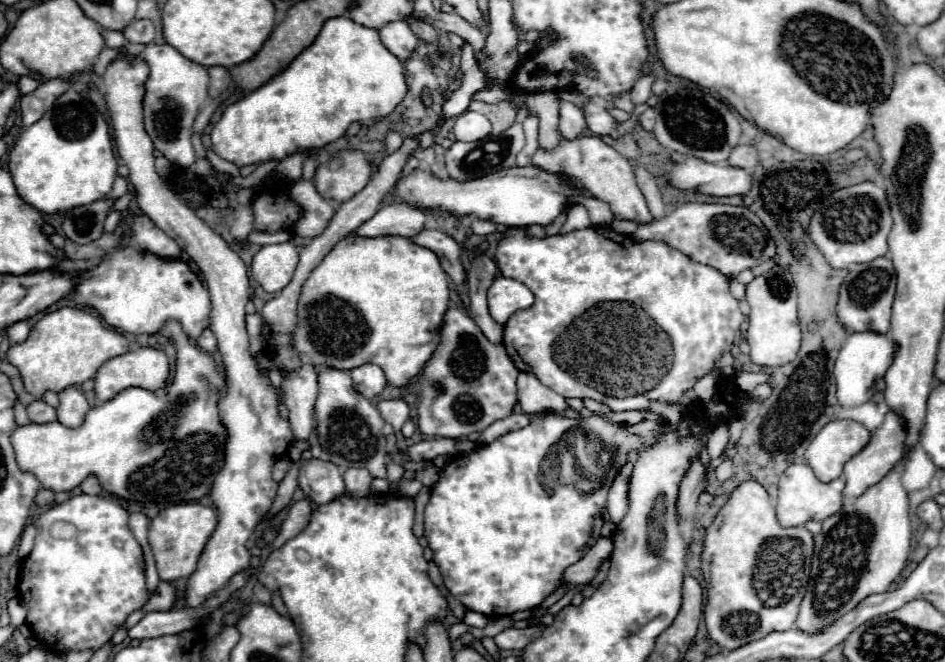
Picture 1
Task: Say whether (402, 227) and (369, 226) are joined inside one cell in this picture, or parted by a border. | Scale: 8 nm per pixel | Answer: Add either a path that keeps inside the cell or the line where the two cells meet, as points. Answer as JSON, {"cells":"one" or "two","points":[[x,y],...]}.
{"cells":"one","points":[[385,230]]}

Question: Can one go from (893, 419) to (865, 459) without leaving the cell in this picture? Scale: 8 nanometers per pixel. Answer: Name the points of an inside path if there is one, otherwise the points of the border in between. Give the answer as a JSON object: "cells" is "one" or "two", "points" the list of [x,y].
{"cells":"one","points":[[881,437]]}

